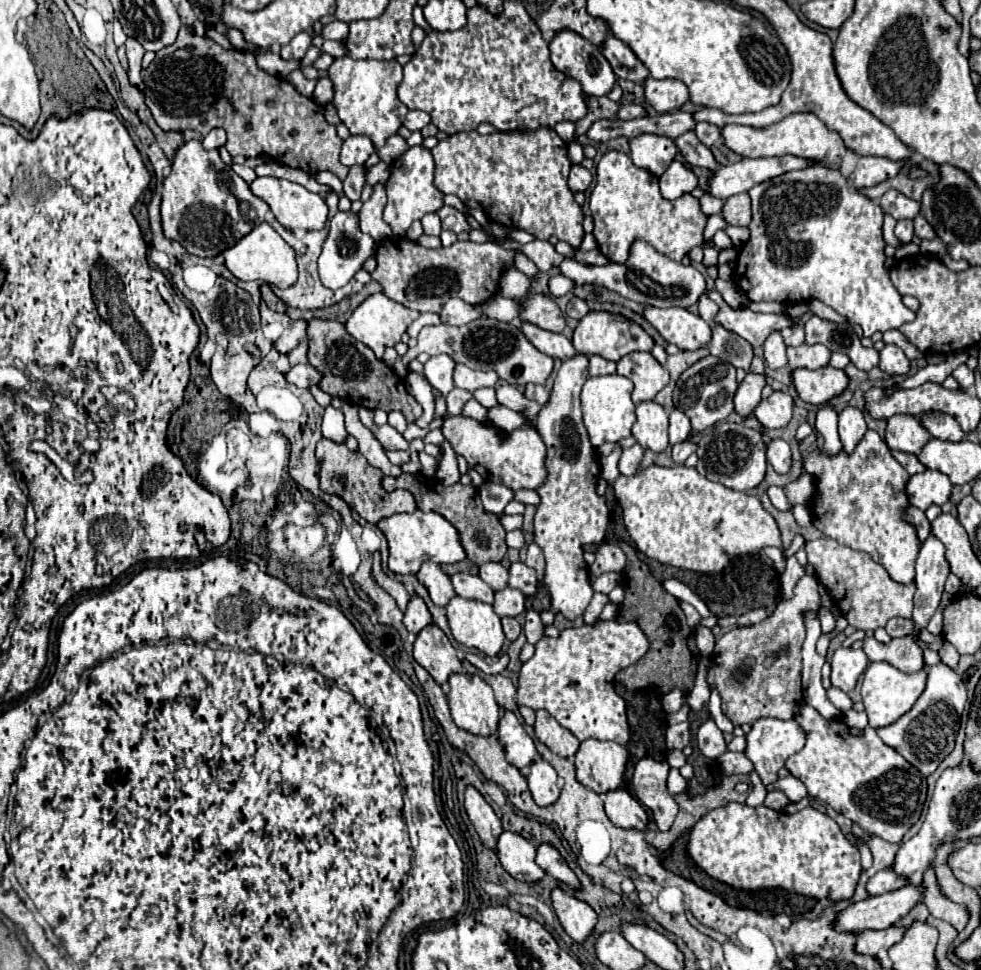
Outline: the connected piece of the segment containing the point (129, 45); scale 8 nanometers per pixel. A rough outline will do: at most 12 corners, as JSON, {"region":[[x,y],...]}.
{"region":[[127,38],[129,82],[141,80],[141,58],[145,50],[135,38]]}

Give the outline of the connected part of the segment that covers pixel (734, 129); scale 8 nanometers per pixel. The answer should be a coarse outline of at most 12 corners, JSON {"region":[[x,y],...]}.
{"region":[[811,112],[767,128],[729,124],[725,144],[747,158],[801,156],[837,168],[843,138]]}

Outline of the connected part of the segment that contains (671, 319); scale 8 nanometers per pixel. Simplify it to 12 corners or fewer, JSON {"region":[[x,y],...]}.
{"region":[[687,308],[643,310],[679,350],[711,342],[711,326]]}

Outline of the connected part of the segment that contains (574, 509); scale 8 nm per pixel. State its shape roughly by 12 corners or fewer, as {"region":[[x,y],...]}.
{"region":[[587,356],[563,360],[537,430],[547,482],[535,542],[551,606],[593,598],[583,546],[609,526],[579,394]]}

